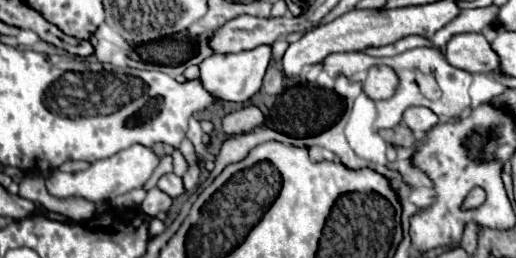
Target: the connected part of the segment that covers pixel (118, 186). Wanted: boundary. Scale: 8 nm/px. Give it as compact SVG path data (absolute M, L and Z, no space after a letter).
M132 144L126 150L120 150L118 154L114 154L112 158L104 158L98 160L94 164L90 164L86 170L76 172L76 174L64 174L64 172L52 172L46 180L48 192L52 196L58 198L68 198L68 196L80 196L86 198L90 202L104 202L104 200L112 200L120 194L126 194L134 188L140 188L148 182L148 178L152 176L154 168L158 166L160 158L152 152L152 148L140 146L140 144Z

